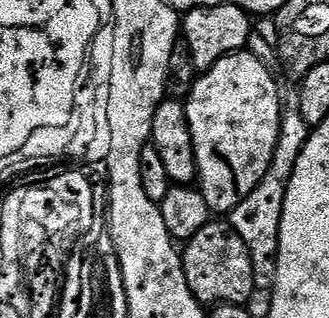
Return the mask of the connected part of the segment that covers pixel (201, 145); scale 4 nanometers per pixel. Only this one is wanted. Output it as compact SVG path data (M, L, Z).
M251 50L231 52L196 79L185 97L185 107L199 171L197 187L203 193L205 202L209 202L212 213L229 214L245 197L253 194L257 182L265 178L265 170L269 170L273 162L285 107L285 101L279 97L279 84L267 69L266 62L254 56Z

